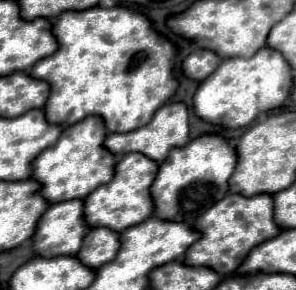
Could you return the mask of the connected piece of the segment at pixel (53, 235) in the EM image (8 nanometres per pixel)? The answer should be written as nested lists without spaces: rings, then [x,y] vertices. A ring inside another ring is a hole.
[[[84,200],[50,204],[38,222],[34,234],[34,252],[38,256],[74,256],[78,254],[90,226],[84,214]]]

